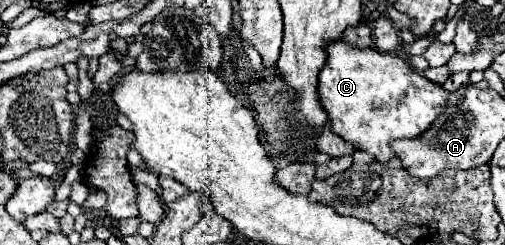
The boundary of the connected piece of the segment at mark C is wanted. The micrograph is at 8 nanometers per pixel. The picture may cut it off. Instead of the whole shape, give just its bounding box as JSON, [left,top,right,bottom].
[318,40,448,162]

